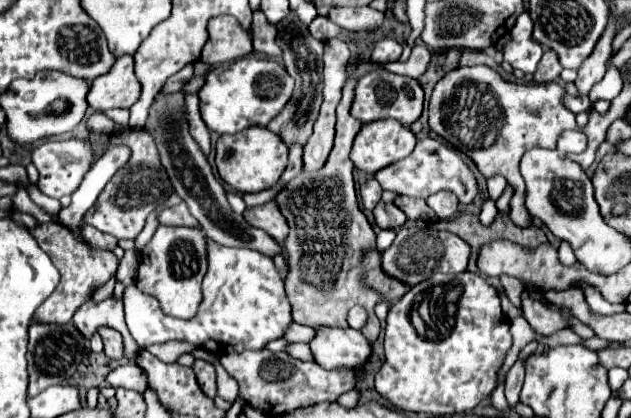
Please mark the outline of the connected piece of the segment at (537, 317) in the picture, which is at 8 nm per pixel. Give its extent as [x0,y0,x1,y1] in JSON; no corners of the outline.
[521,296,571,334]

